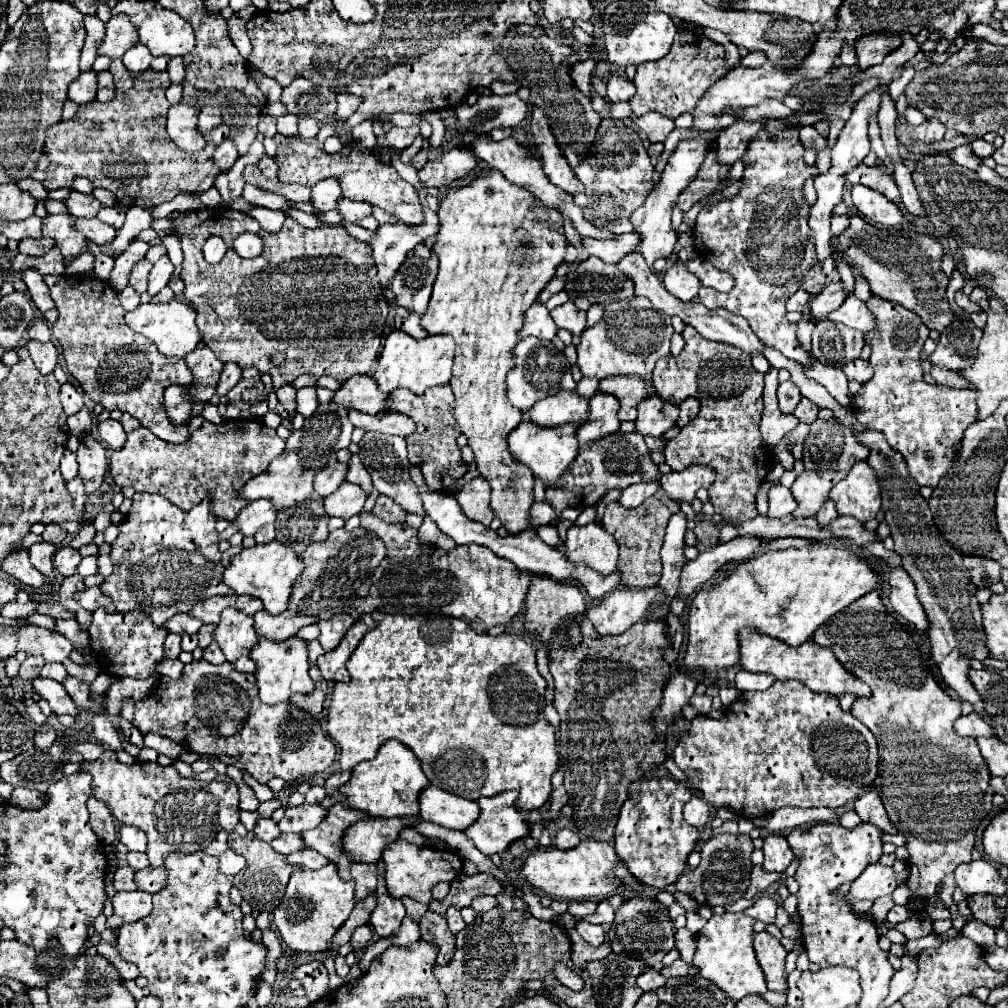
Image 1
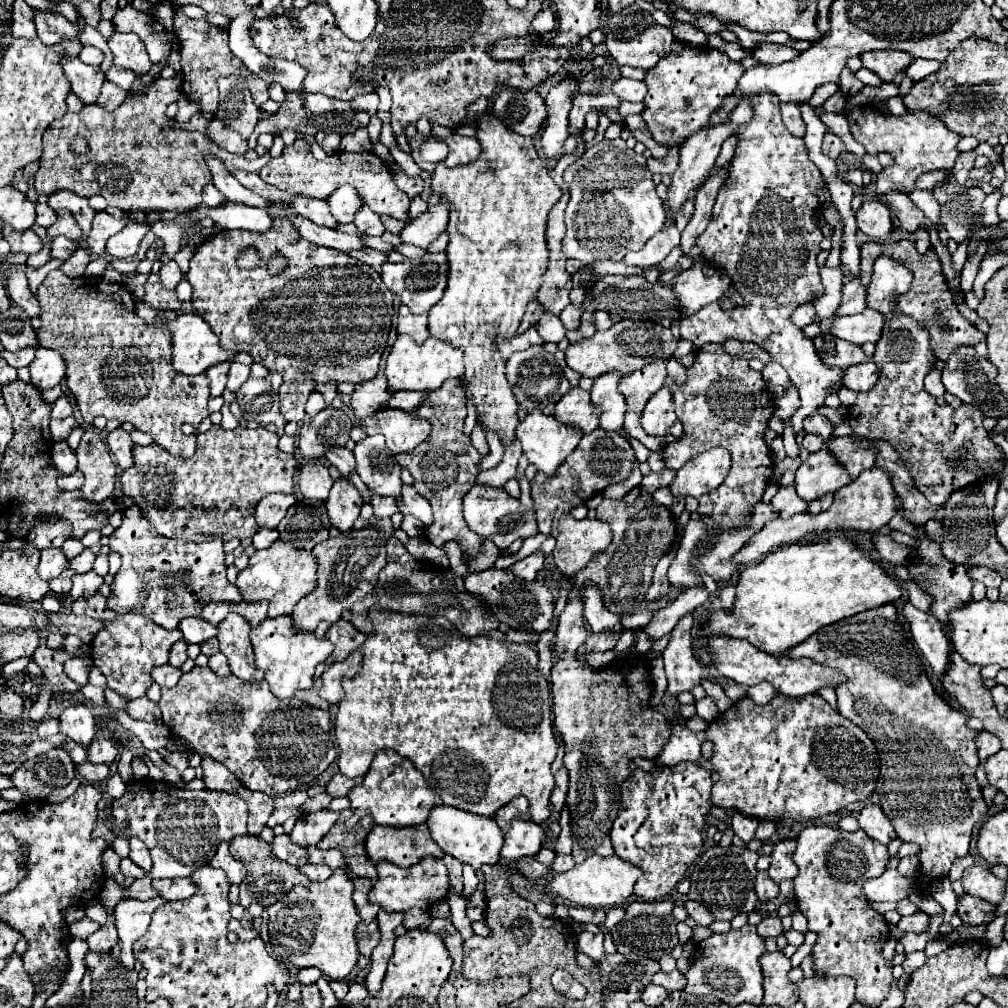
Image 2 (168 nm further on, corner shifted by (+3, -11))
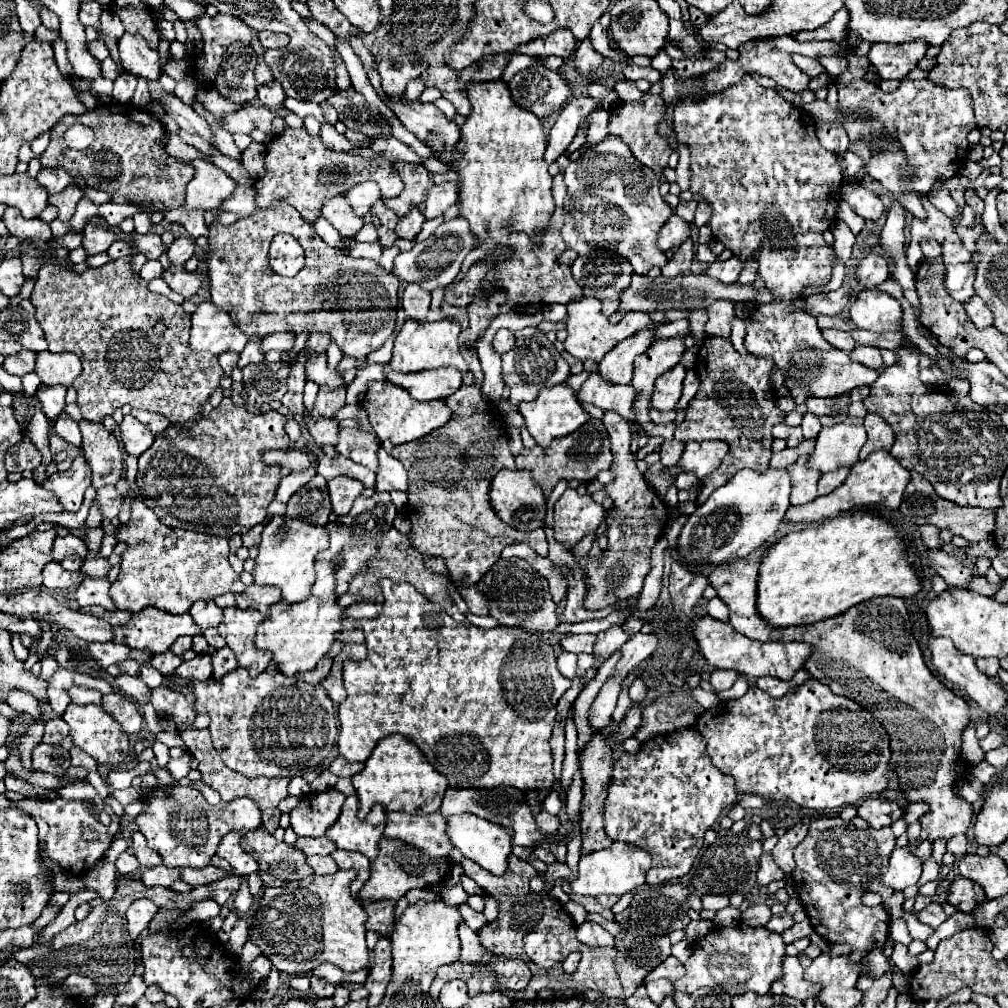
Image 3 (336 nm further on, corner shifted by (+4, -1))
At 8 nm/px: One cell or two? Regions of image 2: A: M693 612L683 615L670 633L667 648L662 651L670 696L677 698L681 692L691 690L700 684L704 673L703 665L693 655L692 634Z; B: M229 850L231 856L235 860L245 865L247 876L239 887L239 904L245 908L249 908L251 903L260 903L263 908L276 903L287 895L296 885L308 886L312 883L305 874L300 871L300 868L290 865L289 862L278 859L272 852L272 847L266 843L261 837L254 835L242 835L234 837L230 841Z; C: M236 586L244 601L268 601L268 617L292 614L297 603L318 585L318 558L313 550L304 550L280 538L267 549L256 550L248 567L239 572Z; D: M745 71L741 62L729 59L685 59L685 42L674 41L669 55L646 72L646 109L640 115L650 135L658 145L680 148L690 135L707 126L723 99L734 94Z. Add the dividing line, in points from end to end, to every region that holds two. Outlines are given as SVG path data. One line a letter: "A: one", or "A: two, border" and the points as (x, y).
A: one
B: one
C: one
D: one

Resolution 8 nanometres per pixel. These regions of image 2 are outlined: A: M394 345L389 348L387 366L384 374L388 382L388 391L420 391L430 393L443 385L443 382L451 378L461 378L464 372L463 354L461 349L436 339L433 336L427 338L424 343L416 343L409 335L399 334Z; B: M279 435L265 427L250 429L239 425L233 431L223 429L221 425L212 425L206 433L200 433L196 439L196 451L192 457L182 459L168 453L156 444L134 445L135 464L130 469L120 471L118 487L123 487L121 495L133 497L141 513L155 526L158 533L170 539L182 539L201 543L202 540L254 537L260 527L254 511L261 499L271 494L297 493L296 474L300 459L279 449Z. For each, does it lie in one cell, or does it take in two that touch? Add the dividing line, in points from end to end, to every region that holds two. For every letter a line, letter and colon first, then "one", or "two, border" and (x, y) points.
A: one
B: one

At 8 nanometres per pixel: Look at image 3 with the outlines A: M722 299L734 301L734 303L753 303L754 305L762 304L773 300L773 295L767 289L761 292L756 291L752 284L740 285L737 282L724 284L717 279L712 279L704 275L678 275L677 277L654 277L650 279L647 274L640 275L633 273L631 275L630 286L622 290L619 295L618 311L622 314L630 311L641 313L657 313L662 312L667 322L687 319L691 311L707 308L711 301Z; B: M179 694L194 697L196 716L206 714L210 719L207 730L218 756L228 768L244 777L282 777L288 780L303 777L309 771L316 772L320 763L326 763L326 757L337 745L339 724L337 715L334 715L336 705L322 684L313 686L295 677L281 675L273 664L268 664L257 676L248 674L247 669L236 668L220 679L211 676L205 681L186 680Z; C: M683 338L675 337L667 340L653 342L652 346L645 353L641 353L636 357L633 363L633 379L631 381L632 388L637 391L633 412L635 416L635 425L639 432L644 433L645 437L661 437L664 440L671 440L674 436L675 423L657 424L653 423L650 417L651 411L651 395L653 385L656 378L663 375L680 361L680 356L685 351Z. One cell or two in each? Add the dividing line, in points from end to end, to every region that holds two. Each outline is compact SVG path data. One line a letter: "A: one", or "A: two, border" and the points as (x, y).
A: one
B: one
C: one

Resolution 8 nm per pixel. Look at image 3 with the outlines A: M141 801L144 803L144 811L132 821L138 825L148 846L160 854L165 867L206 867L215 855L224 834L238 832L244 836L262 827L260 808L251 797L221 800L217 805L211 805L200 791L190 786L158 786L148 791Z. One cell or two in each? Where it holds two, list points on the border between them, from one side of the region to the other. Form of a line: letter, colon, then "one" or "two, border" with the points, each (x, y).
A: one

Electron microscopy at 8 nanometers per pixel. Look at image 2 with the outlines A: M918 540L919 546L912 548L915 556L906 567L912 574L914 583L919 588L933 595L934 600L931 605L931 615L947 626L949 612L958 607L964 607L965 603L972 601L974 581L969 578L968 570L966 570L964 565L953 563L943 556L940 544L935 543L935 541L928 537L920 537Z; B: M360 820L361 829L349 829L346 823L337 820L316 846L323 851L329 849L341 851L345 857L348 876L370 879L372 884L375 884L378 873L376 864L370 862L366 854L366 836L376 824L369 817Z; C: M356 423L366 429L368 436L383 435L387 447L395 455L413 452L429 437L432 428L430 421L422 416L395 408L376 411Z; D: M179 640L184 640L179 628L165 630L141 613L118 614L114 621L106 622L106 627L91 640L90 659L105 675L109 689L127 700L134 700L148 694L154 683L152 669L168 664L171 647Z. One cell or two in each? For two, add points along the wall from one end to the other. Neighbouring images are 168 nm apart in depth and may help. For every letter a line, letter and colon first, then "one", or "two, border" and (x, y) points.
A: one
B: one
C: one
D: one

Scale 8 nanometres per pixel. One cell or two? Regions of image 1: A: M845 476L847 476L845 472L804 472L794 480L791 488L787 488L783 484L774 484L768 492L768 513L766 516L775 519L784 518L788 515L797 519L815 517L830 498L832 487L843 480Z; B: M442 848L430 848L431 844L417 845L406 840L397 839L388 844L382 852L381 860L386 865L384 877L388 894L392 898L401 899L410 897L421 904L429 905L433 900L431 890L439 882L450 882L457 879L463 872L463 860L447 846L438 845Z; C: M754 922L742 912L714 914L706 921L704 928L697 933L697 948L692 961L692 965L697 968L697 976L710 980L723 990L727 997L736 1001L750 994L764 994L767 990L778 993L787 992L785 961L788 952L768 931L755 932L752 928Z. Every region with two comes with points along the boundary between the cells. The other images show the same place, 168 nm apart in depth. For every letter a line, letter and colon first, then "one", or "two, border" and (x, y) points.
A: two, border (791, 488), (791, 495), (796, 503), (791, 515)
B: one
C: two, border (754, 931), (752, 933), (753, 951), (768, 989)

